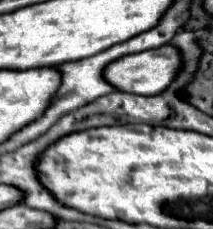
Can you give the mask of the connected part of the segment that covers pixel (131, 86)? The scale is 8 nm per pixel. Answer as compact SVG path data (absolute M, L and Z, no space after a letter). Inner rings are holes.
M160 46L154 50L144 50L138 54L128 54L122 56L118 60L112 60L106 68L104 68L104 80L108 84L112 84L116 90L127 92L130 94L138 94L138 92L148 92L148 94L160 94L162 90L168 88L168 84L176 78L176 72L180 68L182 60L180 60L180 52L174 46Z

